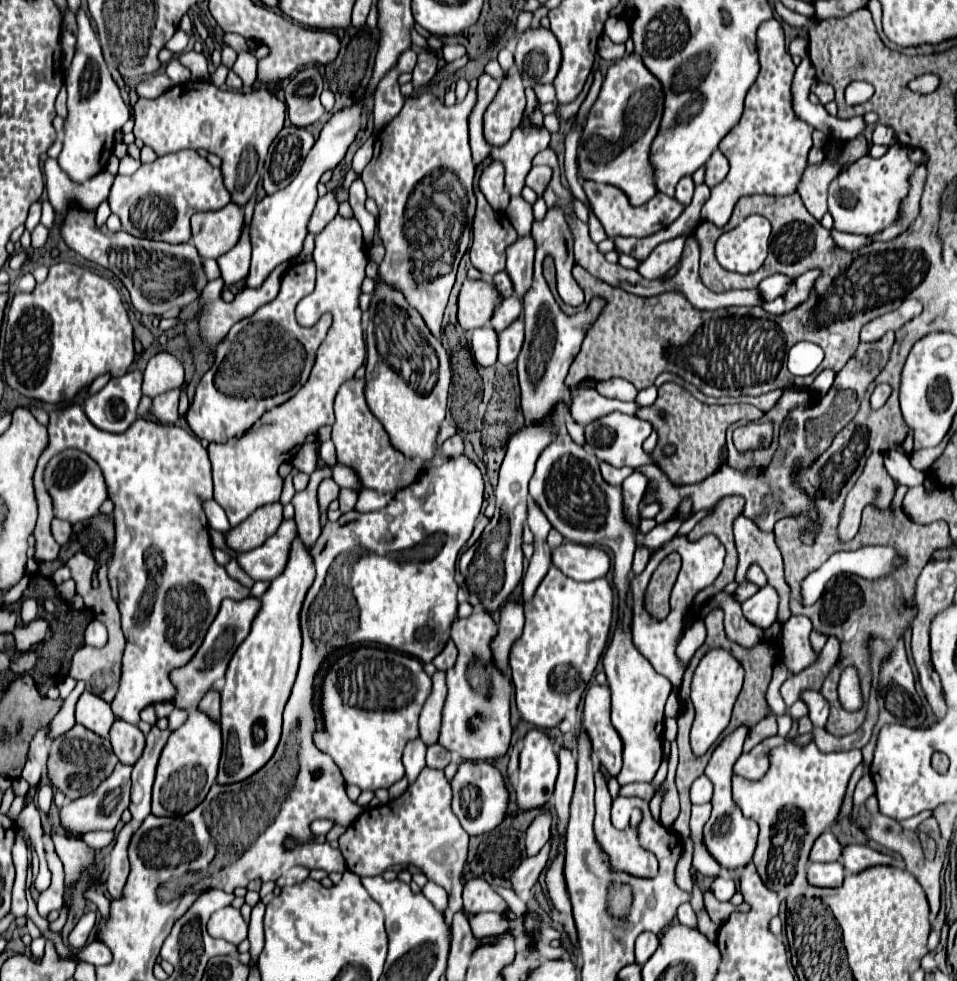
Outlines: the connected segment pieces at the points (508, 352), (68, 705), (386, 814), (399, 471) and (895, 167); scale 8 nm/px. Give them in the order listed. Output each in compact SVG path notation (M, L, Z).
M523 317L515 319L507 329L499 331L499 363L509 365L517 359L523 343Z
M82 681L77 682L73 691L63 701L63 705L61 705L59 713L57 713L57 715L55 715L55 719L49 723L49 727L51 727L49 737L51 737L51 739L55 739L57 735L63 735L65 731L69 731L69 729L75 725L75 705L84 690L85 683Z
M425 767L401 797L365 809L339 837L339 851L347 861L347 869L355 875L367 877L383 875L383 871L393 865L415 865L447 891L451 913L461 911L463 915L473 917L463 909L461 882L467 862L469 835L463 831L459 819L449 811L449 797L451 787L443 771Z
M347 379L335 397L335 423L333 423L333 443L337 447L337 461L351 465L363 481L363 487L379 493L397 493L413 485L423 466L411 465L407 459L393 451L389 437L381 423L373 417L365 401L365 379Z
M895 143L879 159L871 155L861 157L847 169L843 169L829 185L828 212L835 219L835 229L857 235L873 235L883 231L897 219L899 203L907 195L909 171L915 165L907 157L907 147Z

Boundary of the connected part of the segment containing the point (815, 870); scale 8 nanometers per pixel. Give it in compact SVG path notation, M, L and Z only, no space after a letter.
M839 861L811 863L807 869L807 881L815 887L839 887L843 879L845 879L845 871Z

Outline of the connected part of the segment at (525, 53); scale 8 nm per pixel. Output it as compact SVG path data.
M547 29L525 31L515 49L515 65L525 85L553 83L561 65L561 49L555 35Z

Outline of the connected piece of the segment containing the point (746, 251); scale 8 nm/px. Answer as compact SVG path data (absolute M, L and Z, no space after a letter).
M751 215L717 241L717 259L723 269L733 273L757 271L769 249L771 223L761 215Z

